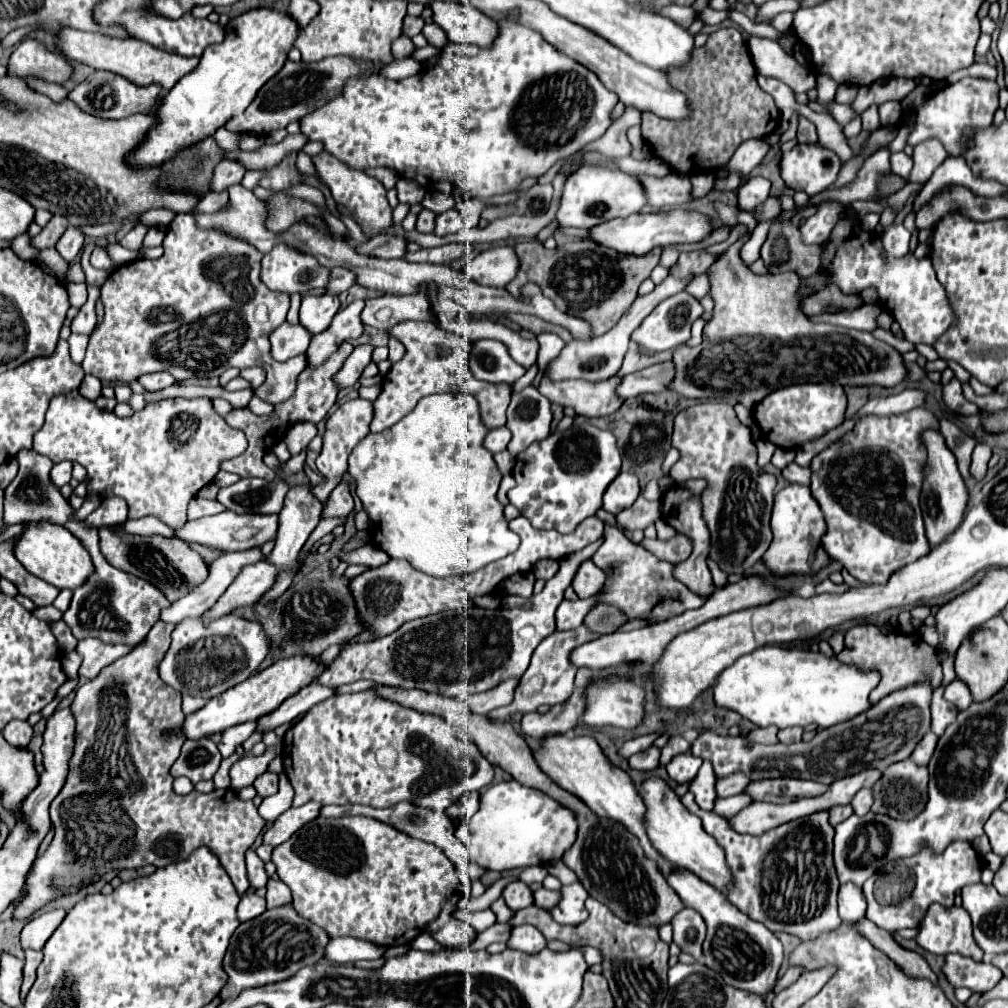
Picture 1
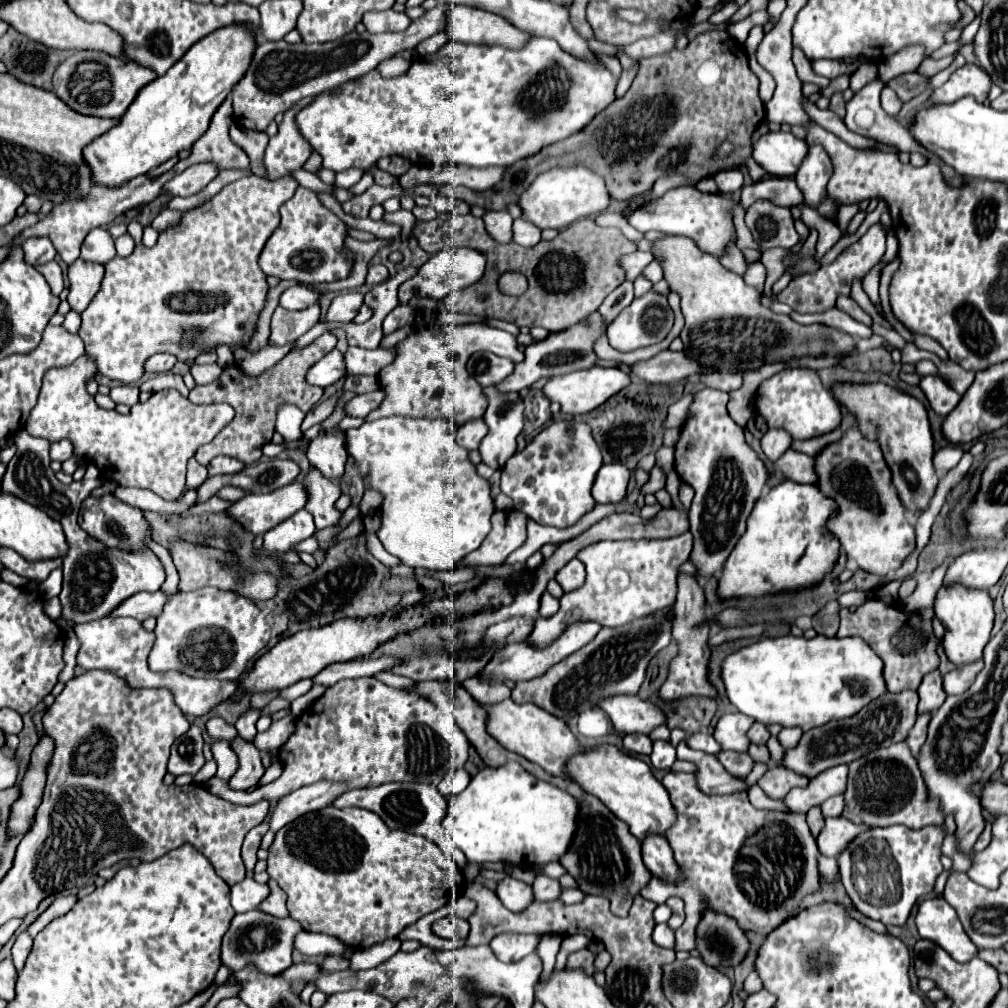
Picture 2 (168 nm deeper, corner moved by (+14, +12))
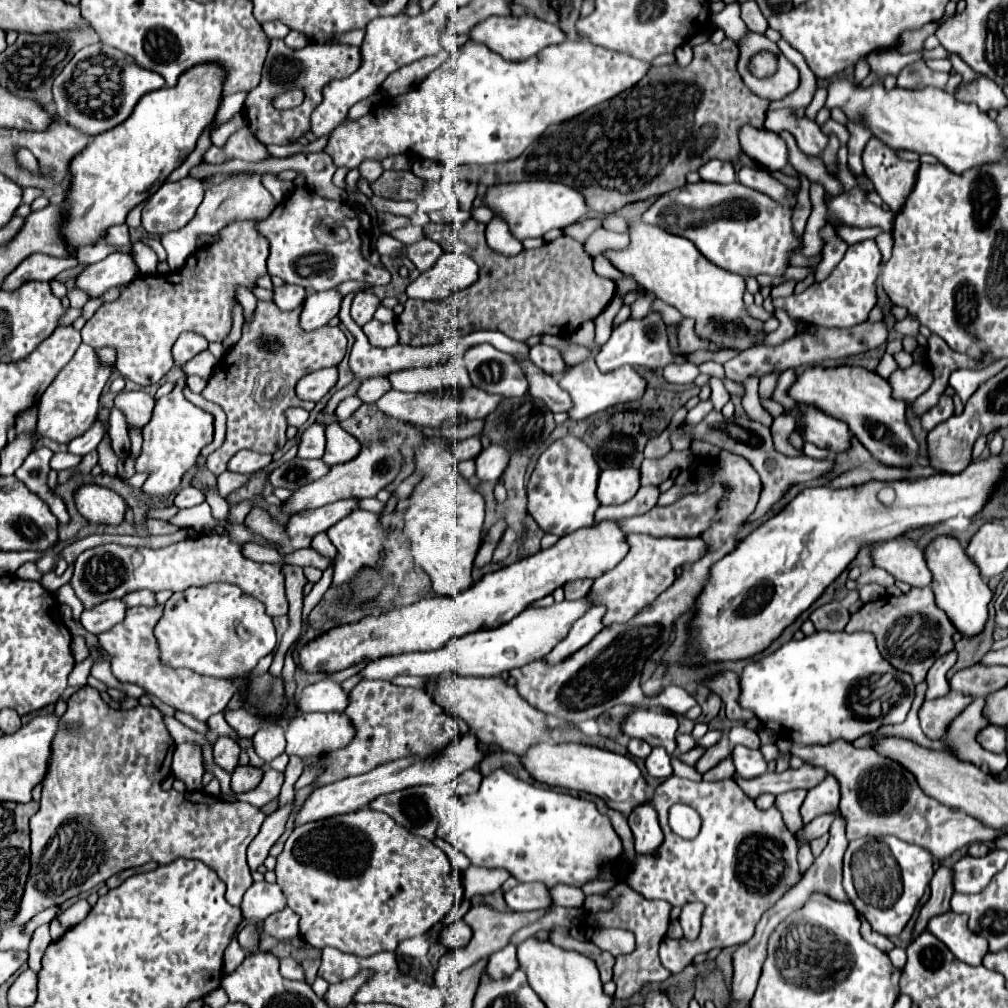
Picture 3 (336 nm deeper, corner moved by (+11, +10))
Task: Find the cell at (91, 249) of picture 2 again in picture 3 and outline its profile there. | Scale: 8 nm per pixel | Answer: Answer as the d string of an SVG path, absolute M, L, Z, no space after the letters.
M121 224L121 226L111 226L109 228L109 234L105 238L107 244L117 244L117 246L127 246L131 244L131 238L129 238L129 226L127 224Z

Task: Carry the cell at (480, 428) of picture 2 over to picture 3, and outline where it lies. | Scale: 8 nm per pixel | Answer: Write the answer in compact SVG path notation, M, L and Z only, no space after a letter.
M467 438L453 444L453 456L457 460L471 460L481 452L481 442L477 438Z

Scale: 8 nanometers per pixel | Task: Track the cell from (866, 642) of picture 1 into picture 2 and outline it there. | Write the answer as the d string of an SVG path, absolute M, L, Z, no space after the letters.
M876 598L862 604L856 612L850 612L848 608L840 608L840 628L838 638L848 636L860 636L868 646L874 648L874 652L884 662L884 682L890 692L900 692L904 688L918 690L922 678L938 668L938 654L936 654L936 636L932 630L932 610L922 610L916 614L908 614L904 610L898 610L896 606L888 606Z

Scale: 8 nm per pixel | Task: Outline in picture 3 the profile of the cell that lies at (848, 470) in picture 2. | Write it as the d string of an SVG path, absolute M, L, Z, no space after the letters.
M895 538L883 542L873 552L875 566L887 570L895 580L907 582L913 588L923 588L931 584L931 572L925 564L923 550L919 550L913 542Z

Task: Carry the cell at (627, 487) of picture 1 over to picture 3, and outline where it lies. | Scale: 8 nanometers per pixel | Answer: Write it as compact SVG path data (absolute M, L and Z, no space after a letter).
M611 468L599 474L597 498L603 506L623 504L635 496L639 490L639 470L637 468Z

